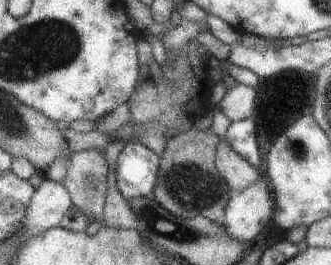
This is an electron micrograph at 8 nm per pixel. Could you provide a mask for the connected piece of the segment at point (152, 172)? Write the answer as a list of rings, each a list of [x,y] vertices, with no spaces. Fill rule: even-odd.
[[[128,142],[118,155],[115,186],[124,199],[147,197],[157,182],[160,155],[144,144]]]

